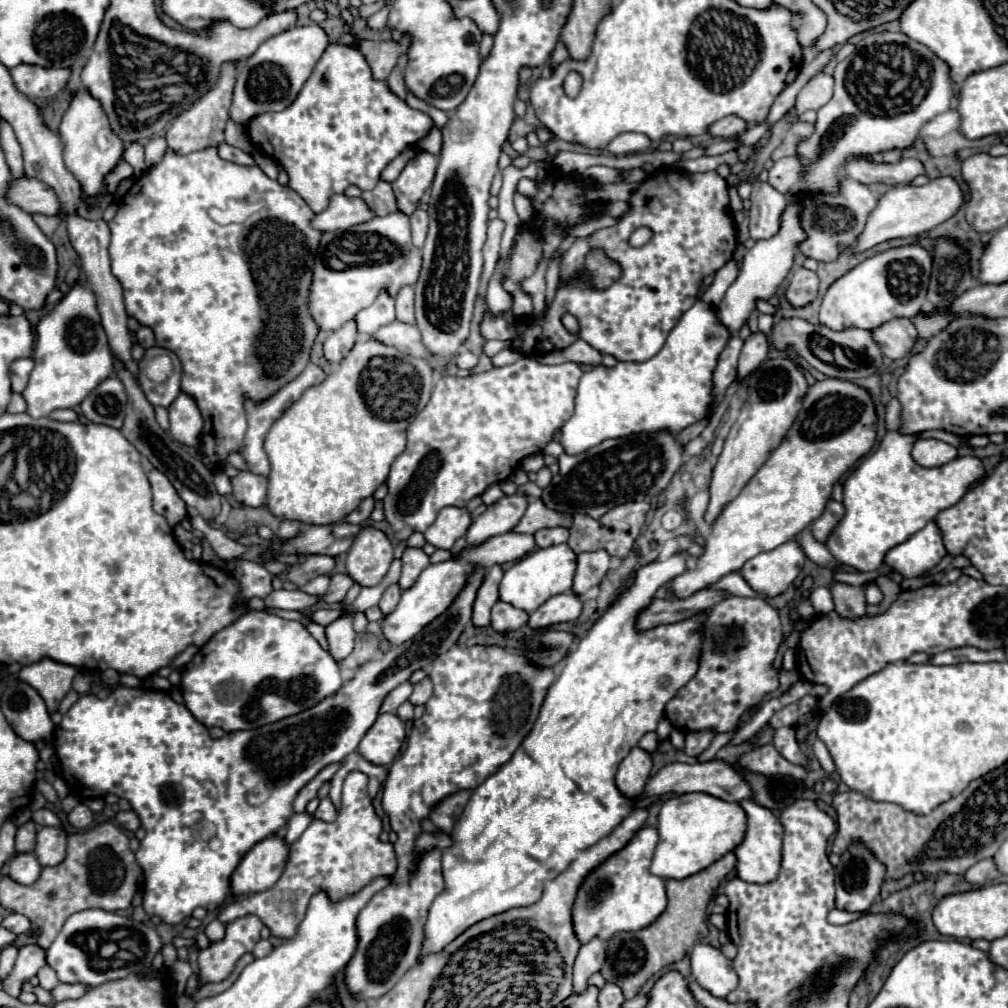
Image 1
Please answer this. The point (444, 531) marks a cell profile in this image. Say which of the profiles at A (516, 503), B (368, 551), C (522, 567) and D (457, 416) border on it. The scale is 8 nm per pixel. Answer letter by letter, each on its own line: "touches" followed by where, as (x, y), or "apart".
A: touches (469, 526)
B: apart
C: apart
D: touches (439, 512)

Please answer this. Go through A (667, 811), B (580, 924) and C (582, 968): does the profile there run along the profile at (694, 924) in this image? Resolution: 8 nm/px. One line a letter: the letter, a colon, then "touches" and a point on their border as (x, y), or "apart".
A: touches (700, 870)
B: touches (648, 924)
C: touches (605, 957)

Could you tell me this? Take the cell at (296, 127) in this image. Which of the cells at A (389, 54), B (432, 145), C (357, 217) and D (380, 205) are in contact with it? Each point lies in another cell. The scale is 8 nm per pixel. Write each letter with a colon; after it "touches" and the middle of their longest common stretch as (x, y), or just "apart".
A: touches (368, 64)
B: touches (424, 136)
C: touches (329, 202)
D: touches (373, 187)

